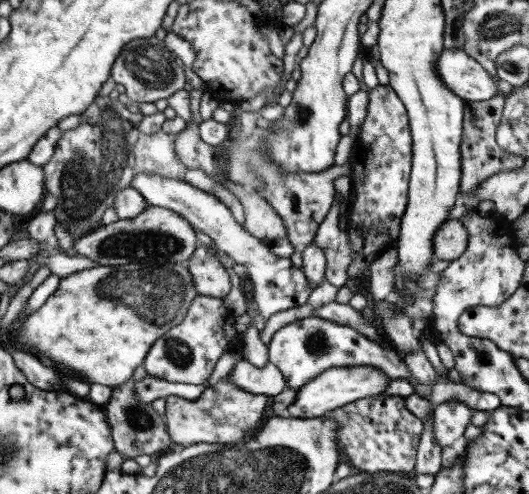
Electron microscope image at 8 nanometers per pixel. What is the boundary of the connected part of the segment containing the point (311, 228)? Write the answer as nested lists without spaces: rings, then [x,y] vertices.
[[[256,126],[248,136],[242,135],[239,130],[230,133],[229,142],[225,144],[220,154],[226,164],[224,178],[234,184],[246,185],[252,191],[257,190],[257,193],[264,197],[281,218],[286,238],[293,246],[293,252],[301,253],[303,248],[314,239],[319,224],[334,201],[333,181],[337,177],[349,176],[350,166],[345,163],[343,166],[330,166],[317,174],[298,172],[283,176],[278,166],[268,159],[267,149],[263,145],[263,136],[265,136],[265,130]]]

